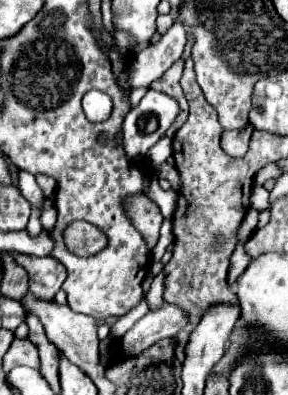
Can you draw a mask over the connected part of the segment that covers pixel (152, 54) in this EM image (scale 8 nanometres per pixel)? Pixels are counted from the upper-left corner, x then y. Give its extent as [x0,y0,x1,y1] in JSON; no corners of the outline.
[127,19,187,87]

